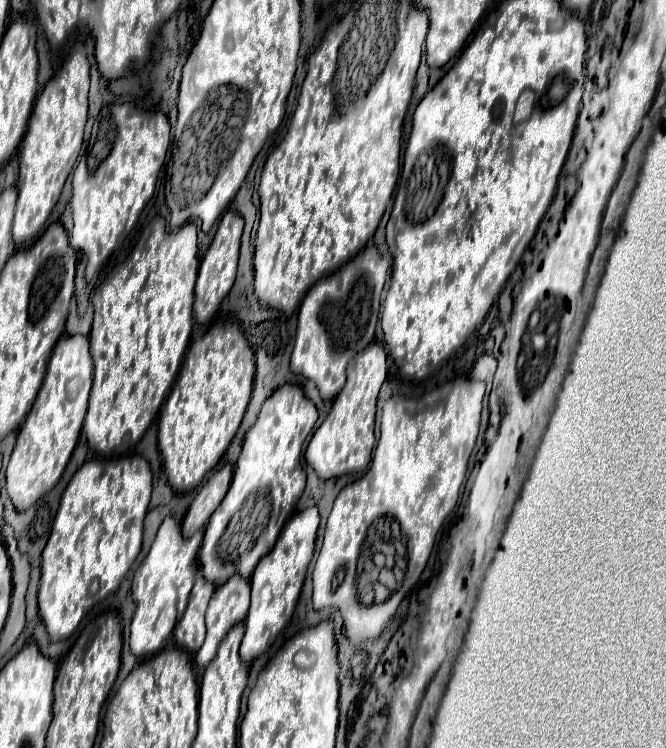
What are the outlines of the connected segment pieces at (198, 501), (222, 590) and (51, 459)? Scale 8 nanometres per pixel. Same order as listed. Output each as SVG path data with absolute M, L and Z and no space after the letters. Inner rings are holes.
M223 464L217 472L213 472L213 476L207 480L207 484L203 484L203 488L195 496L193 504L189 506L187 516L183 520L183 536L185 538L189 538L195 530L199 530L207 524L209 516L215 512L215 508L225 498L231 478L233 478L233 466Z
M239 574L231 576L215 590L205 614L207 638L201 650L195 654L195 664L199 668L205 668L213 660L219 642L225 638L231 626L245 620L249 610L249 592L249 580Z
M81 334L59 338L47 364L47 374L37 400L17 434L17 444L7 466L5 490L17 510L27 510L33 506L61 478L81 432L91 380L93 360L89 354L89 338Z

